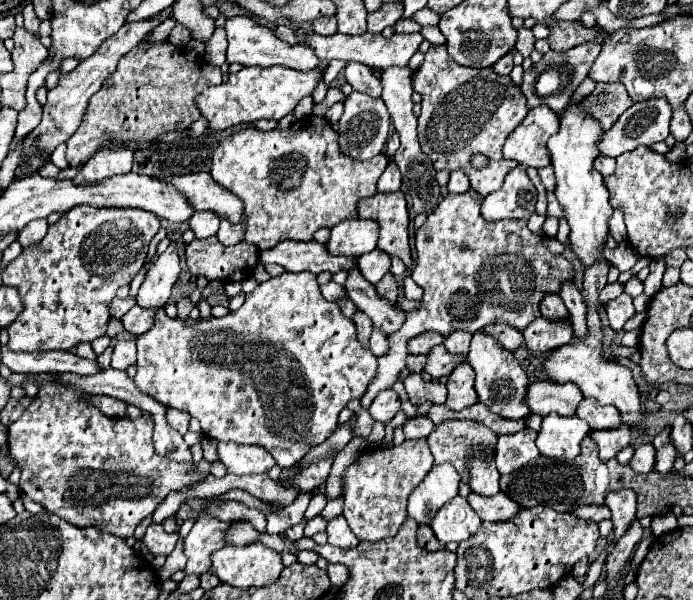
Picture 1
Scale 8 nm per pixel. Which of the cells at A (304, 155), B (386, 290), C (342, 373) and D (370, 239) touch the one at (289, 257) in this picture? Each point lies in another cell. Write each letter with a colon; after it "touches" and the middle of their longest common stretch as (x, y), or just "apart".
A: touches (285, 240)
B: apart
C: touches (301, 271)
D: touches (337, 255)

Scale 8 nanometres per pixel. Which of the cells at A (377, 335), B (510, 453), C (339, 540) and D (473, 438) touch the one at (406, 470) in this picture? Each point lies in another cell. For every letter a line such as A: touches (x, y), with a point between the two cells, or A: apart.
A: apart
B: apart
C: touches (350, 528)
D: touches (430, 451)

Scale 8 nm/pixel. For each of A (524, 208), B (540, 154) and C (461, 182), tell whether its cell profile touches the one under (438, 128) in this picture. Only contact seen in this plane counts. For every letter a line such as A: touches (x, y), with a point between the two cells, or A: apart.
A: touches (502, 182)
B: touches (508, 136)
C: touches (465, 174)

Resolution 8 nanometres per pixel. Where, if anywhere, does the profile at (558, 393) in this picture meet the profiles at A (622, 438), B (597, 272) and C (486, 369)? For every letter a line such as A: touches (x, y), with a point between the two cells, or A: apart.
A: apart
B: touches (565, 383)
C: touches (525, 399)

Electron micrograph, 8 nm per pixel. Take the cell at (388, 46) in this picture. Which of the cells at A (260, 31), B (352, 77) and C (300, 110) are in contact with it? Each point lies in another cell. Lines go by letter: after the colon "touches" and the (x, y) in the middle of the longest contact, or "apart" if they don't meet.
A: touches (315, 53)
B: touches (360, 63)
C: apart

